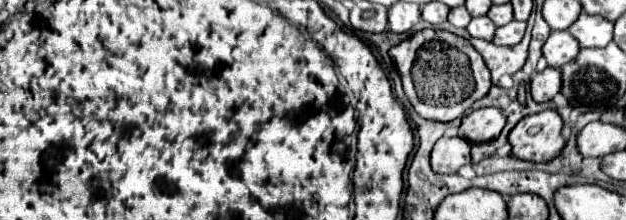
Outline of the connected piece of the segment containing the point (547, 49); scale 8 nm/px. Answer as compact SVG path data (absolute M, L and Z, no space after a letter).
M552 31L542 47L542 55L550 67L560 69L566 65L574 55L578 55L580 47L578 41L568 31Z

